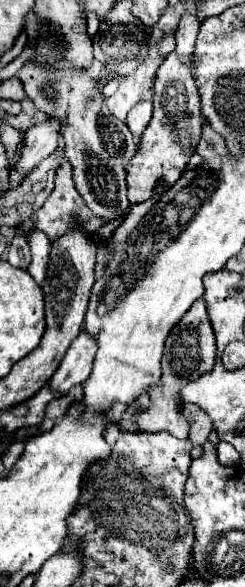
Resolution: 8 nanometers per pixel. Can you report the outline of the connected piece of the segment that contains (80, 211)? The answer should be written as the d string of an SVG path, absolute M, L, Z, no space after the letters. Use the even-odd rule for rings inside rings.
M65 161L65 163L57 169L55 187L53 187L51 195L47 197L47 201L43 203L43 207L41 207L39 211L35 211L31 217L27 217L23 225L17 227L21 233L31 231L31 229L37 229L37 231L43 231L43 233L49 237L49 241L57 241L59 237L65 235L65 229L69 229L69 219L73 219L73 217L79 217L79 225L85 225L83 231L85 231L87 235L93 235L93 233L99 231L103 225L107 225L107 221L101 221L101 217L93 217L93 213L89 213L89 207L85 205L85 201L81 201L81 195L77 193L75 185L69 183L69 181L73 181L73 175L71 175L71 173L73 173L73 167Z

